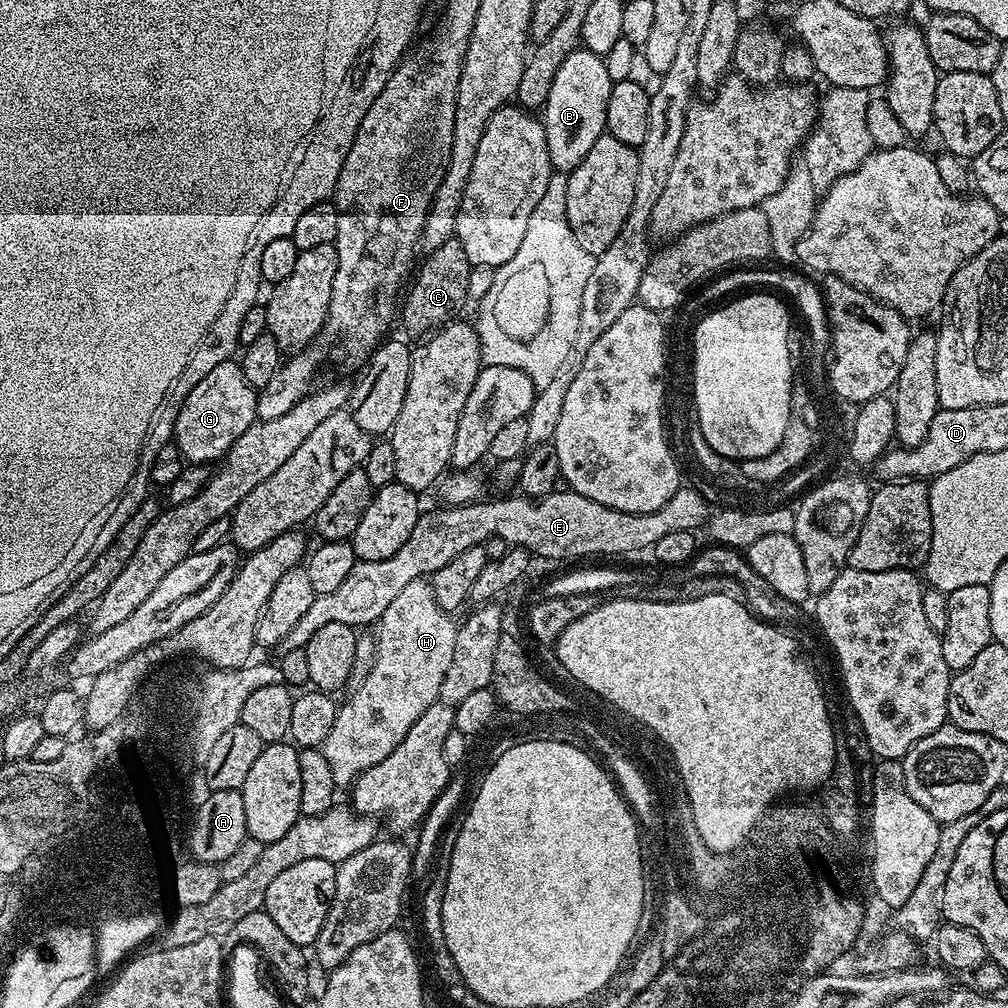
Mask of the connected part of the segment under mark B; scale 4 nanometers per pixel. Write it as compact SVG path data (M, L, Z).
M587 50L571 52L566 62L558 66L558 74L554 74L554 86L550 86L550 94L542 109L544 137L550 154L550 162L555 171L565 174L574 171L582 162L582 158L590 154L590 146L594 146L594 142L598 142L598 138L605 135L606 102L610 102L610 90L613 83L604 65L604 57L595 56L593 52Z

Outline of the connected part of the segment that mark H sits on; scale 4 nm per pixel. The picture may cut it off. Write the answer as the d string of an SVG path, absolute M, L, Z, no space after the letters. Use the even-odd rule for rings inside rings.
M427 579L410 582L410 586L406 586L406 590L402 590L402 594L398 594L398 598L394 598L394 602L390 602L390 606L386 606L386 610L381 614L378 621L380 633L376 632L374 636L377 646L377 661L374 663L374 670L367 675L362 690L353 696L348 696L345 699L345 704L341 703L337 707L334 726L331 727L330 734L326 735L326 740L322 745L326 763L334 773L334 782L338 786L351 786L362 773L370 770L370 766L378 766L378 762L383 762L384 759L390 758L390 754L394 754L398 742L402 742L402 738L406 738L406 734L410 734L410 726L414 726L414 722L418 722L418 718L422 718L422 714L426 714L426 710L430 710L430 706L439 701L440 691L442 690L442 678L446 678L446 670L450 667L450 658L454 658L454 642L456 641L457 625L455 623L452 624L452 620L453 617L449 613L444 612L442 606L438 606L438 602L434 598L432 585Z

